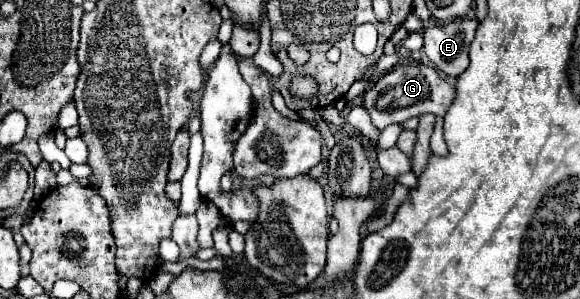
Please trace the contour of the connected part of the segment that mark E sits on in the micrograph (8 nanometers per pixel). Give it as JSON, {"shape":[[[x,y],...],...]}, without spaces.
{"shape":[[[477,18],[455,20],[447,26],[429,26],[423,32],[423,52],[437,70],[455,78],[469,66],[469,46],[477,24]]]}

